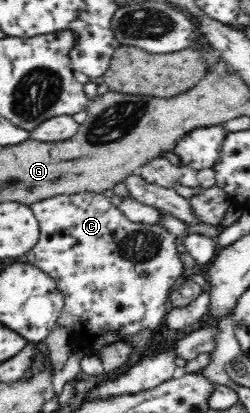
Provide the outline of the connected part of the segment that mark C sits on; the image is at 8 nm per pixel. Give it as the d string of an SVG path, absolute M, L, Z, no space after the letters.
M85 191L72 195L56 195L50 199L43 199L29 205L32 212L40 224L40 239L38 243L20 261L30 263L44 270L45 273L56 283L57 289L64 296L64 307L60 313L60 317L55 327L64 327L68 329L71 335L71 345L76 345L85 352L85 355L95 354L97 351L102 351L106 346L116 342L126 342L129 344L129 339L132 336L137 336L140 330L162 330L166 314L169 312L168 307L169 295L171 291L185 281L184 263L180 259L180 253L176 248L179 239L160 224L148 225L145 223L134 223L128 220L120 211L120 208L114 206L102 193L94 193L93 191Z

